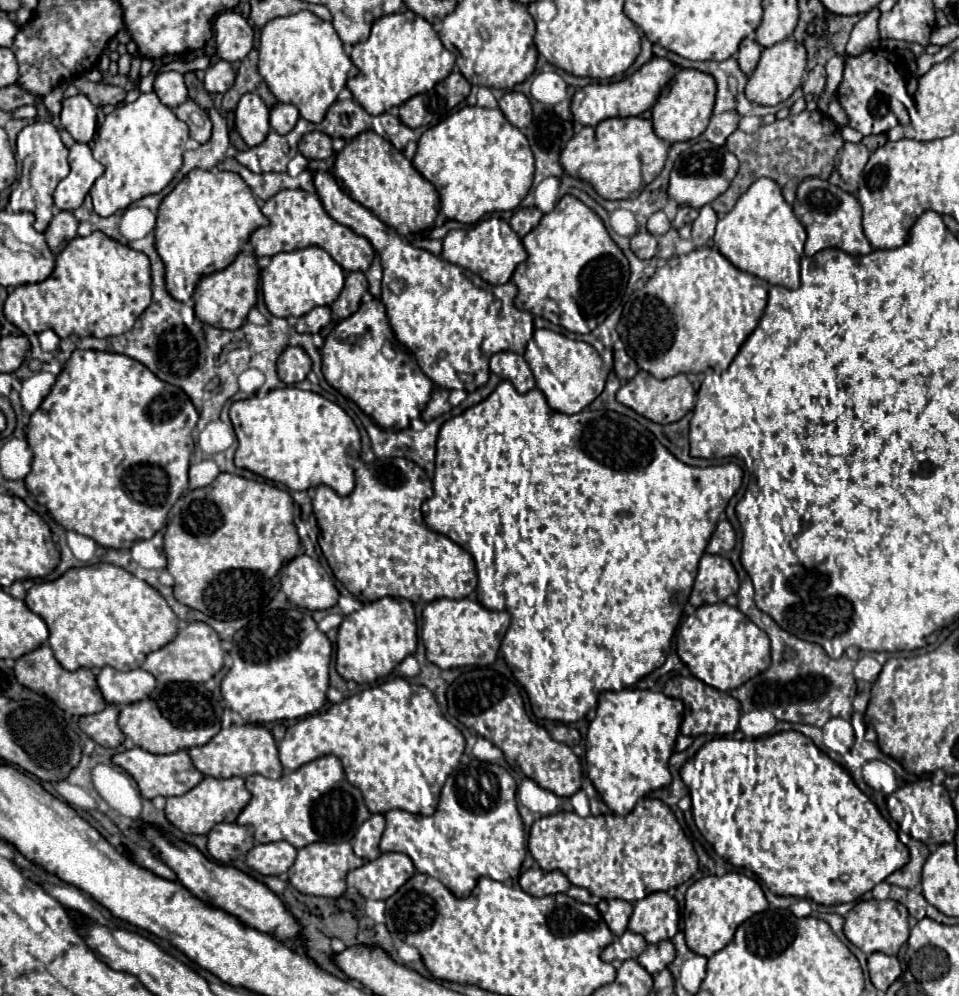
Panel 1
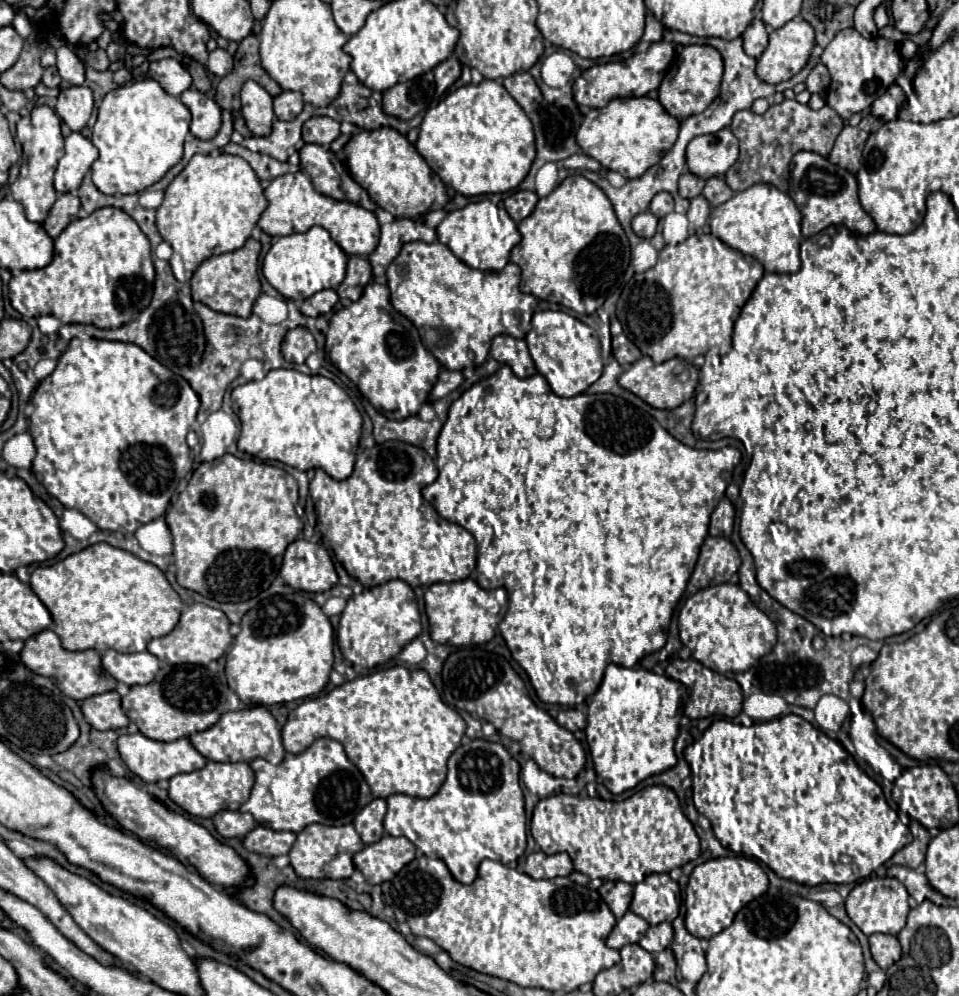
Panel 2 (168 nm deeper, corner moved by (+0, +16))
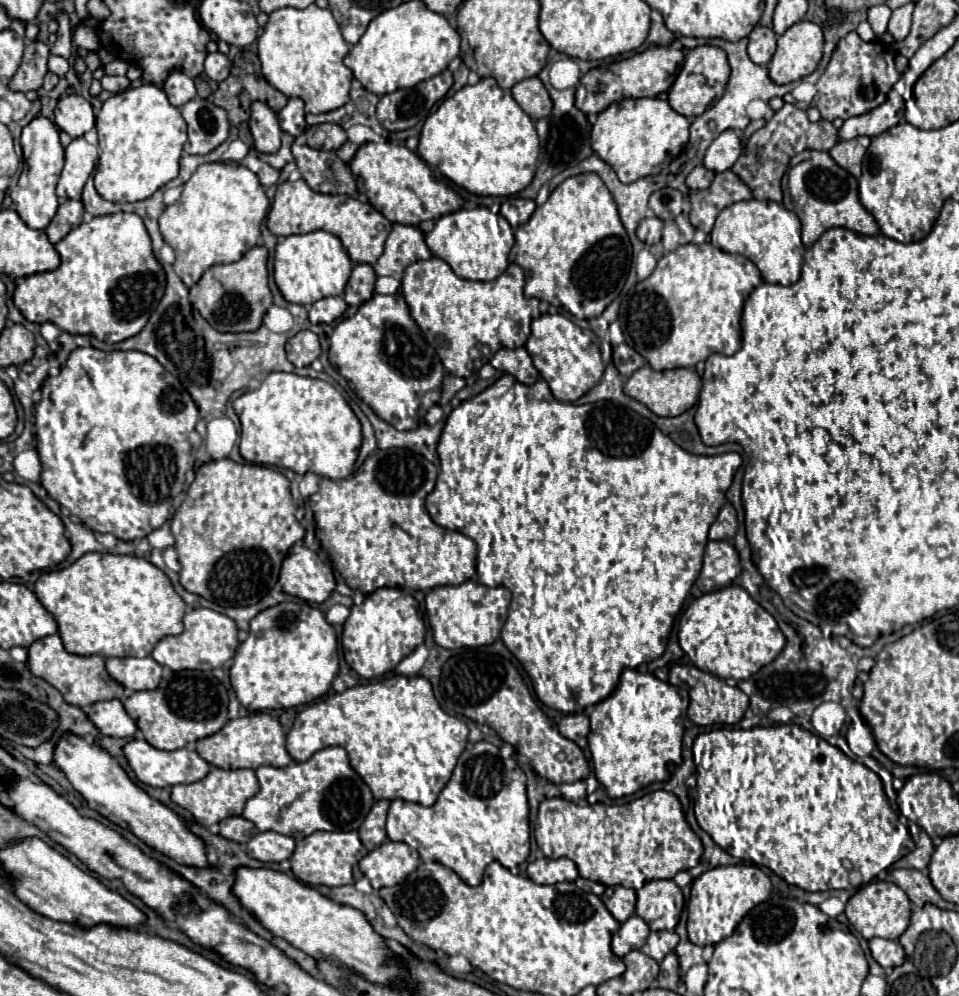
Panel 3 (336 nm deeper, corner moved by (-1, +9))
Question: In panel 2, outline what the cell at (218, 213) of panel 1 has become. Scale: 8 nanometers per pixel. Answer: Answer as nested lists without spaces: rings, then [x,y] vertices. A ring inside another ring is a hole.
[[[195,154],[185,170],[169,184],[165,200],[157,208],[159,234],[173,248],[169,264],[175,278],[189,282],[205,258],[241,248],[265,208],[263,188],[247,160],[231,154]]]

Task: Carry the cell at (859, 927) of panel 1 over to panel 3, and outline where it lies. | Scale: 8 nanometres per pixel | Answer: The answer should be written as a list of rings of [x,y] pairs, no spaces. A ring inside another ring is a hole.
[[[872,881],[862,885],[846,903],[846,917],[856,927],[856,931],[864,939],[882,937],[882,939],[898,939],[910,923],[910,899],[908,895],[894,883],[888,881]]]

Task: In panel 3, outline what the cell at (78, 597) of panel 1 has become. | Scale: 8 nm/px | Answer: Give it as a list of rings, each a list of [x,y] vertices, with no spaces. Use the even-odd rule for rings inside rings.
[[[86,553],[70,567],[60,571],[42,573],[34,585],[38,601],[58,621],[58,635],[68,653],[74,655],[100,655],[100,657],[146,657],[152,647],[168,635],[182,633],[182,617],[186,603],[174,591],[170,579],[150,561],[132,555],[114,553]]]

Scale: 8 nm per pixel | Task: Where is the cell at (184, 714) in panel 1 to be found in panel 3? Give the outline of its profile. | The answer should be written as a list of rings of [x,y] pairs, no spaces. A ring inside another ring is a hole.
[[[164,671],[162,687],[152,691],[136,691],[124,701],[124,709],[138,725],[144,739],[156,747],[174,751],[196,743],[202,737],[214,735],[228,721],[228,693],[226,687],[210,671]]]

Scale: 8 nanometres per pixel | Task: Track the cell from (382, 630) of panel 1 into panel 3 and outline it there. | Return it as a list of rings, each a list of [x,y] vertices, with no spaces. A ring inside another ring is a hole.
[[[376,589],[366,595],[362,605],[354,605],[344,623],[342,649],[346,663],[362,677],[374,679],[392,671],[408,653],[424,643],[424,621],[418,613],[416,599],[402,589]]]

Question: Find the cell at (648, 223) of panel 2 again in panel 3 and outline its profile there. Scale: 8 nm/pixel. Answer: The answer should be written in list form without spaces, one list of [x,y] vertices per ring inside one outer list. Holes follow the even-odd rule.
[[[650,217],[650,219],[642,219],[642,223],[636,229],[636,235],[642,243],[646,243],[648,247],[658,243],[662,237],[662,221],[658,217]]]

